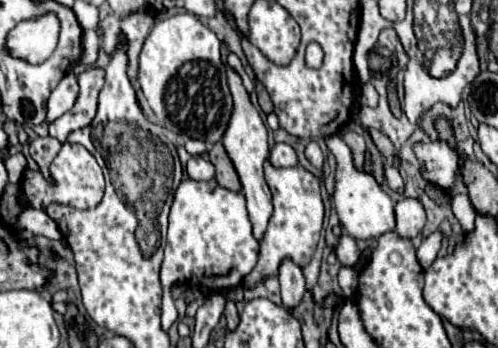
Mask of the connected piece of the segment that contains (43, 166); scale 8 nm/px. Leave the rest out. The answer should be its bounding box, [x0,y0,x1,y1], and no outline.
[29,137,61,183]

